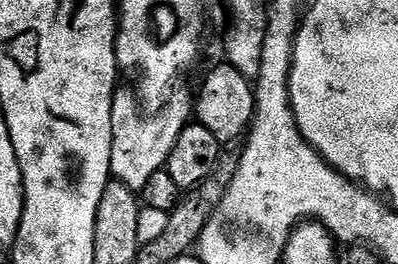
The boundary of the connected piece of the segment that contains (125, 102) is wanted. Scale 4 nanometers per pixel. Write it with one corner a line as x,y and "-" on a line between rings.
124,90
118,91
111,106
111,134
113,141
110,148
110,173
120,183
134,190
144,190
151,174
166,167
169,156
175,150
176,140
191,120
191,104
185,100
173,100
162,112
154,116
144,116
137,109
139,100

